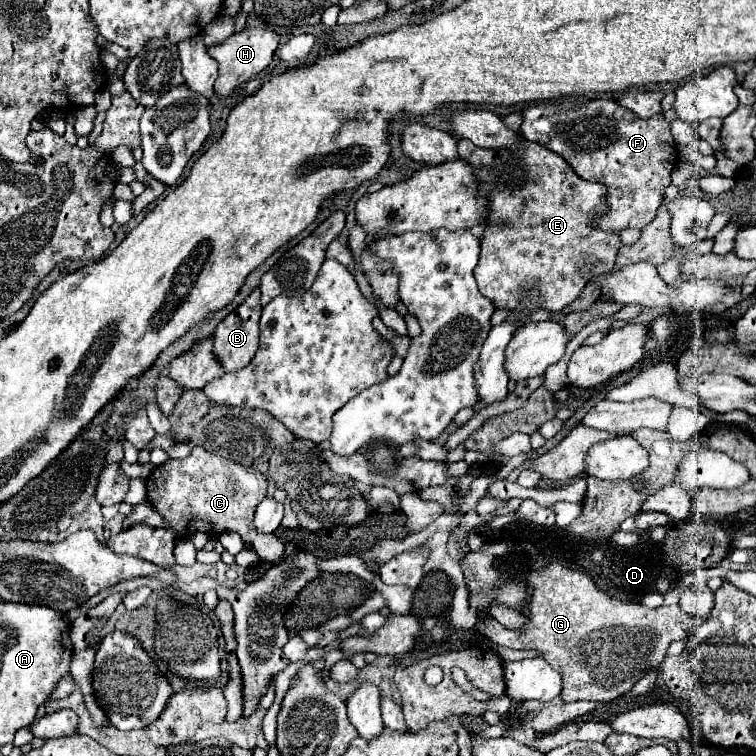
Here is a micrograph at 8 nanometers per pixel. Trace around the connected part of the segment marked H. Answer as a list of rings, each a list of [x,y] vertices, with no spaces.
[[[244,28],[242,32],[228,38],[224,44],[208,48],[212,58],[220,66],[220,74],[218,74],[218,80],[214,84],[216,92],[226,98],[234,88],[238,88],[240,84],[244,84],[246,80],[250,80],[258,72],[262,72],[272,62],[272,54],[276,52],[278,42],[280,42],[280,36],[270,28]]]

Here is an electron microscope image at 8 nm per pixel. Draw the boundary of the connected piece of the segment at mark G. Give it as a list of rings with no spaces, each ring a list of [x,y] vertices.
[[[548,564],[548,566],[544,566],[542,570],[534,570],[534,568],[532,568],[532,570],[528,572],[524,584],[526,584],[526,588],[528,588],[528,604],[526,604],[526,612],[524,612],[526,618],[528,618],[528,622],[524,624],[522,630],[508,630],[506,626],[502,626],[502,624],[500,624],[498,620],[494,620],[494,618],[480,618],[480,620],[476,622],[476,630],[478,630],[482,636],[486,636],[486,638],[490,638],[492,642],[502,644],[502,646],[506,646],[506,648],[512,648],[512,650],[536,650],[536,652],[540,652],[540,656],[562,676],[562,694],[560,694],[562,702],[578,702],[578,700],[588,700],[588,702],[612,702],[612,700],[616,700],[618,696],[626,694],[650,668],[658,668],[658,666],[660,666],[660,662],[662,662],[664,656],[666,656],[666,648],[668,648],[670,642],[674,642],[674,640],[684,640],[684,632],[686,632],[686,634],[692,634],[692,632],[696,630],[696,626],[698,626],[698,624],[696,624],[696,618],[694,618],[694,622],[688,622],[688,624],[686,624],[686,612],[682,612],[680,606],[648,608],[648,606],[644,606],[644,604],[624,602],[624,600],[620,600],[620,598],[616,598],[616,596],[610,596],[608,592],[600,590],[586,574],[582,574],[582,572],[578,572],[578,570],[570,570],[570,568],[562,566],[562,564]]]

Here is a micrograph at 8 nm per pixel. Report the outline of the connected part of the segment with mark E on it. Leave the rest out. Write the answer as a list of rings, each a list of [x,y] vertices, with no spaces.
[[[458,140],[458,158],[474,170],[478,196],[488,200],[488,218],[480,238],[482,254],[478,266],[474,268],[474,278],[480,292],[492,300],[494,306],[514,310],[522,298],[522,284],[528,280],[538,280],[542,290],[542,308],[560,312],[574,302],[586,286],[582,264],[600,260],[602,270],[610,270],[610,266],[614,266],[620,238],[616,232],[602,232],[602,228],[594,226],[598,216],[608,210],[606,186],[578,178],[578,174],[574,174],[568,162],[558,154],[526,140],[522,140],[522,154],[514,154],[514,150],[480,150],[470,140]]]

